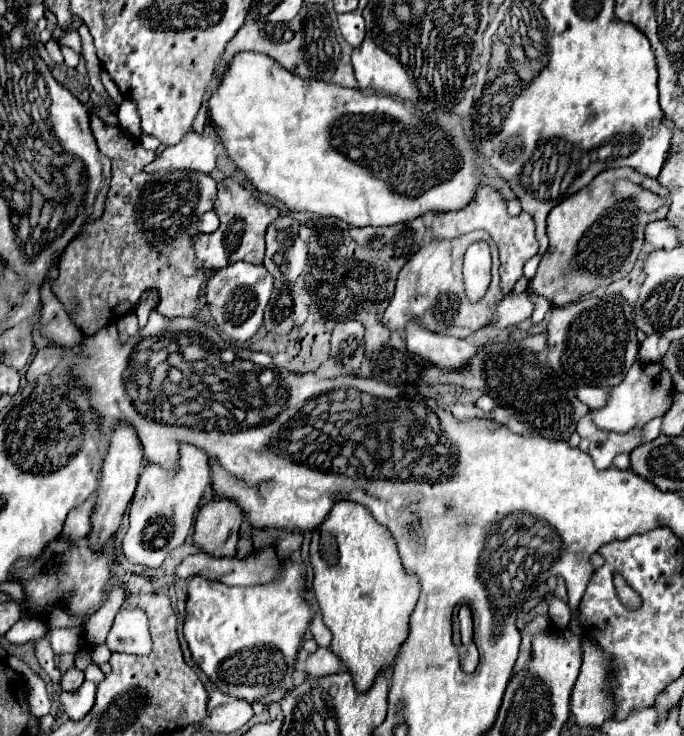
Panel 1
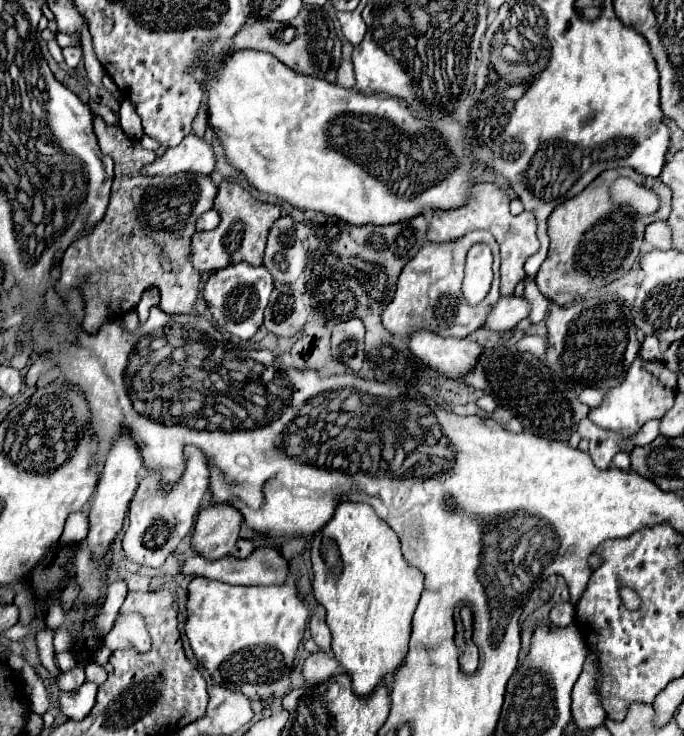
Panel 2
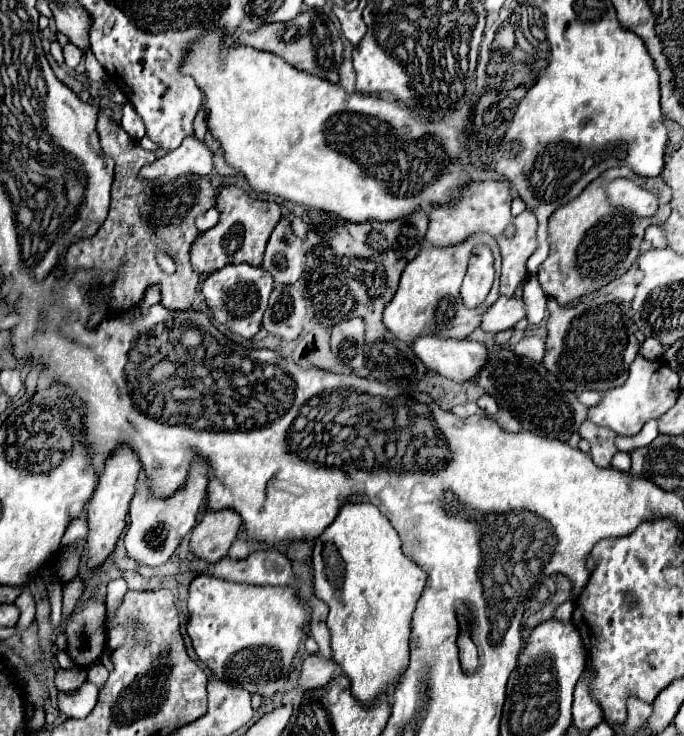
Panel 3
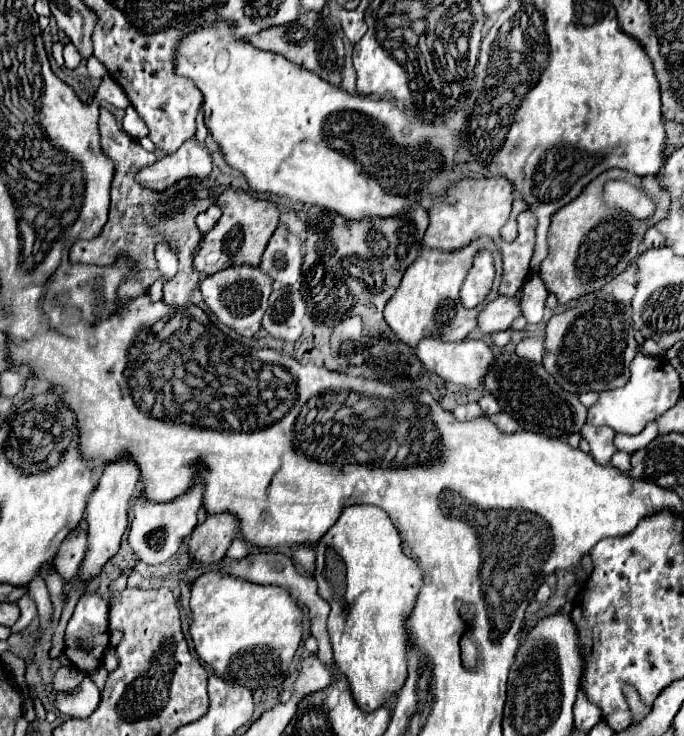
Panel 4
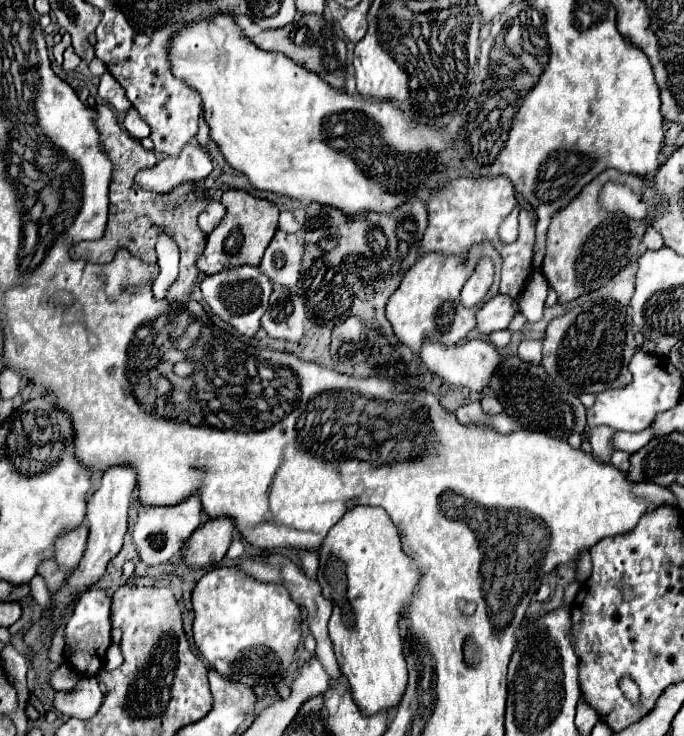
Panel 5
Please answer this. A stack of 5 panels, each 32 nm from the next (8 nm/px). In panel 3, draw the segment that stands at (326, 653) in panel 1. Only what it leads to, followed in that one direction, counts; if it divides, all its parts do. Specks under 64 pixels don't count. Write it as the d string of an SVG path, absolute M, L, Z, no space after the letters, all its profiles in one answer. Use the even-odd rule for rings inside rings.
M310 654L300 670L300 690L308 688L320 688L328 684L336 676L338 664L332 658L324 658L322 654Z

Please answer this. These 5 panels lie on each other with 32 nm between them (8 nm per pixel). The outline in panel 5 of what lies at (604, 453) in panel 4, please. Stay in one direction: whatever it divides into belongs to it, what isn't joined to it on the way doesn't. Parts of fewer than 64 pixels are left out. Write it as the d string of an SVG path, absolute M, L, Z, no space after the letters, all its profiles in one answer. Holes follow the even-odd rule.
M586 426L584 434L588 434L588 442L592 444L592 454L598 462L608 462L612 452L614 452L614 446L612 446L612 436L614 436L614 430L608 428L608 426L600 426L600 428L592 428L592 426Z

